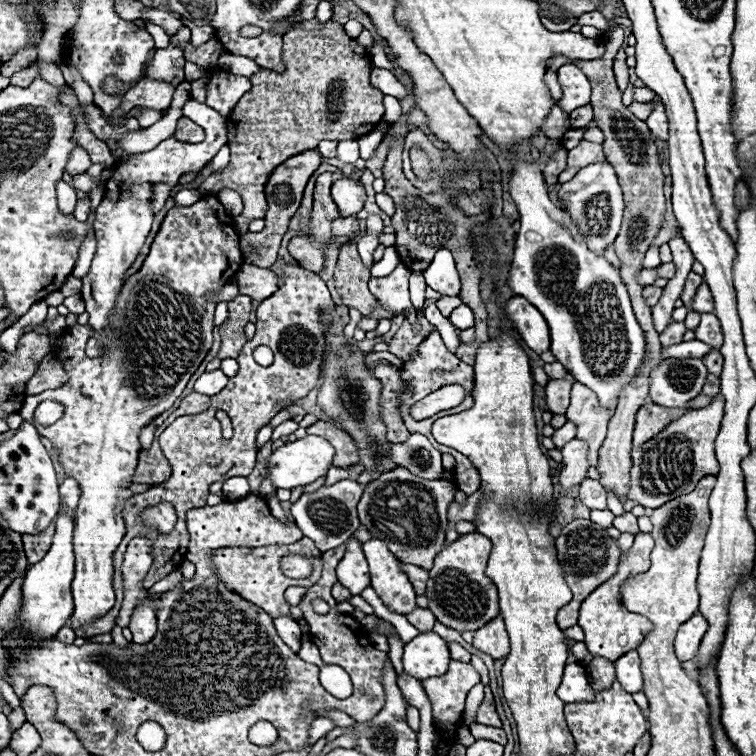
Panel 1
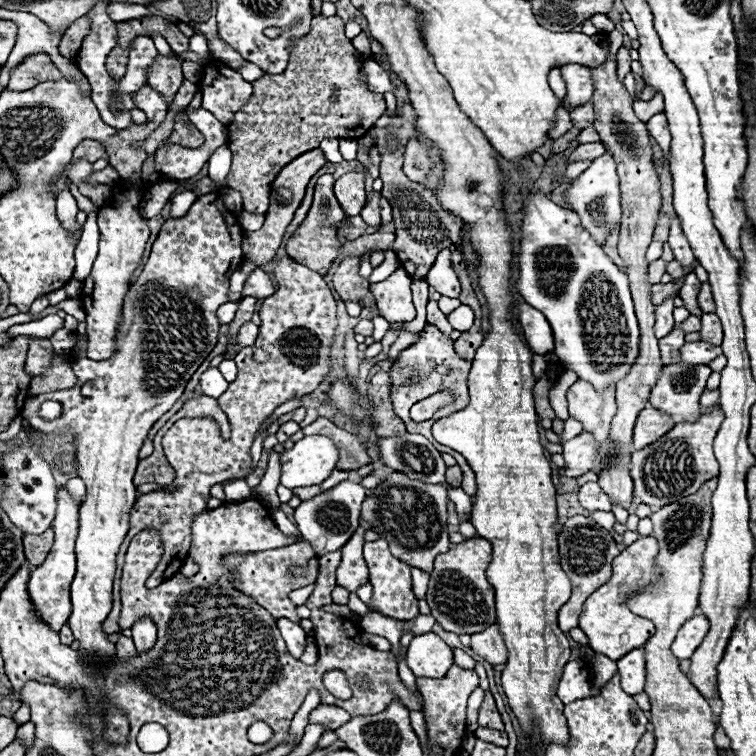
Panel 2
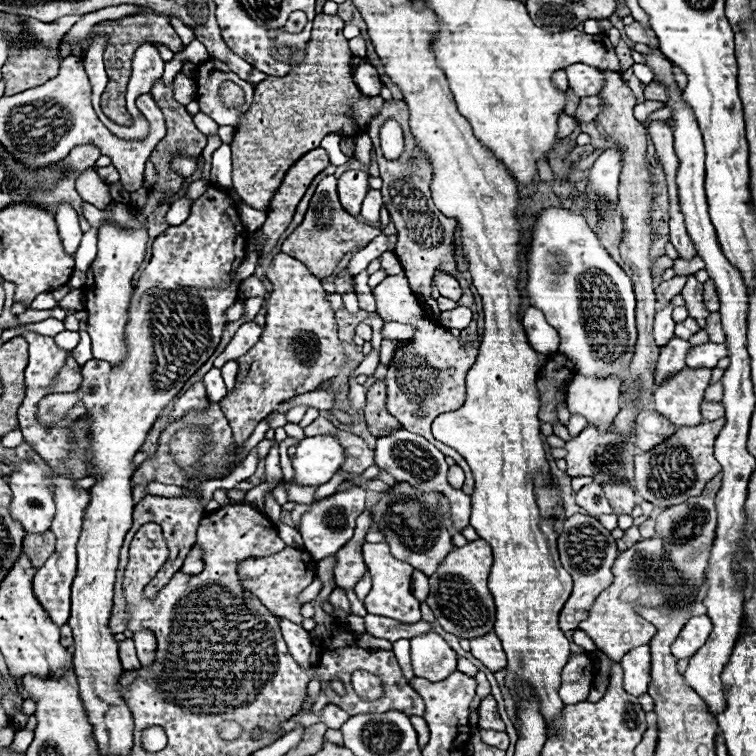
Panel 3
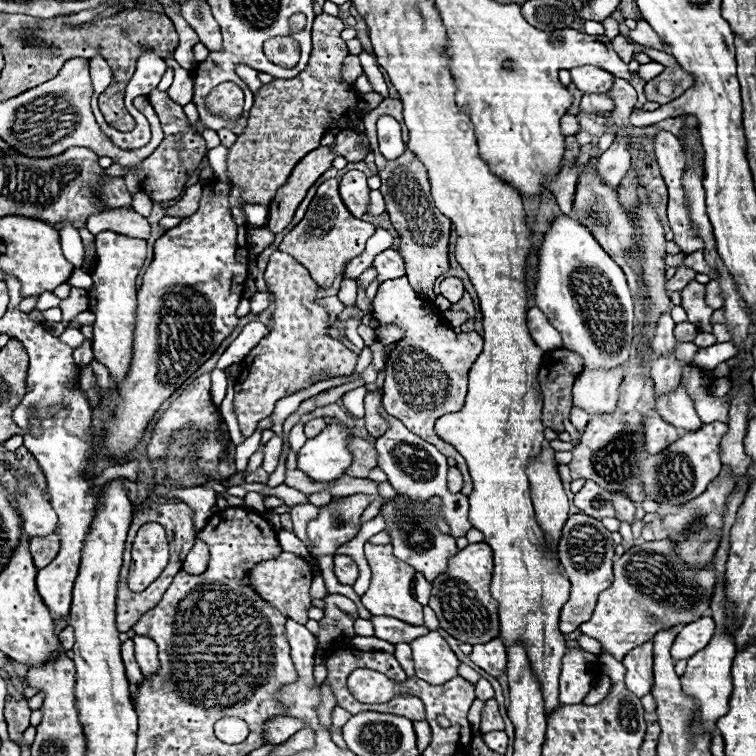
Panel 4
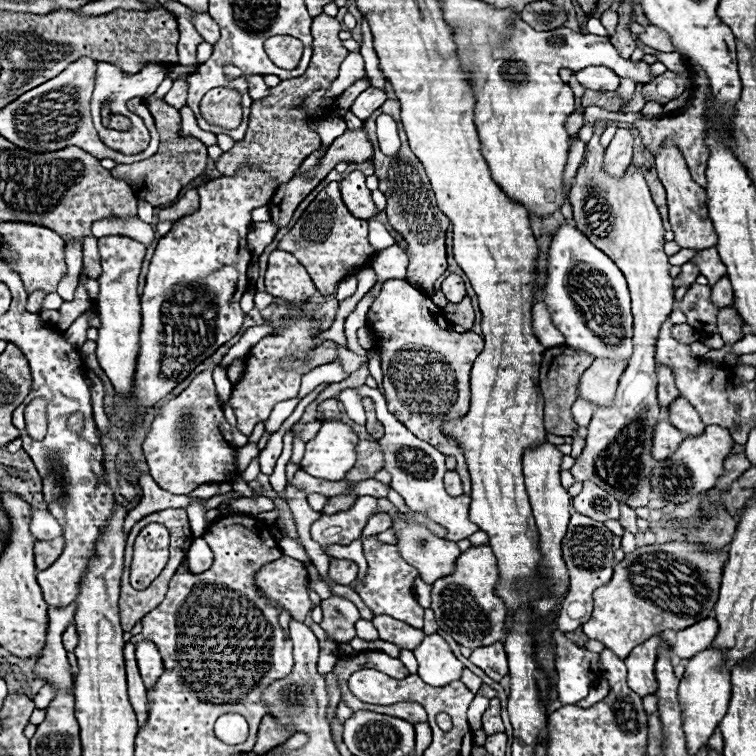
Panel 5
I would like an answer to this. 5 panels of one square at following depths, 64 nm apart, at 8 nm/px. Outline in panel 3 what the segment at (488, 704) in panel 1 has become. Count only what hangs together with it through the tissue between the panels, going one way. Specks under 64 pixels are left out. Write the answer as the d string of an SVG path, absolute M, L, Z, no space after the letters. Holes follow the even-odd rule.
M488 696L482 700L478 714L480 714L480 722L478 722L480 730L504 730L504 722L498 716L494 696Z

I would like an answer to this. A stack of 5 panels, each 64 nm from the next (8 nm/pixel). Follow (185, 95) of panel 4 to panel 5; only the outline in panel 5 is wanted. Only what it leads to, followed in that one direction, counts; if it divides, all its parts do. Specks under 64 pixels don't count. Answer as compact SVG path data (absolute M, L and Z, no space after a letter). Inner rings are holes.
M186 76L174 82L172 90L164 96L164 100L166 100L168 104L172 104L174 108L182 108L182 106L186 104Z

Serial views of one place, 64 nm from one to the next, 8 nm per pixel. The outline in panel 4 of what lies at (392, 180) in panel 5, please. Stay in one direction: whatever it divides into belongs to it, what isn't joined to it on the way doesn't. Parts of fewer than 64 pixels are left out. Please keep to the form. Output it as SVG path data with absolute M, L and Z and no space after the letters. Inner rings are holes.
M386 98L376 110L372 110L372 114L364 116L362 120L364 120L364 126L366 126L366 136L370 140L370 148L374 152L374 162L376 162L376 168L378 168L378 176L382 180L380 192L384 194L384 200L386 200L386 212L390 216L392 226L400 234L398 252L402 254L402 258L406 262L406 274L408 274L410 286L416 290L416 276L430 274L430 266L448 266L448 236L450 236L450 224L452 222L436 210L436 206L432 202L430 184L426 180L424 166L416 158L416 154L406 150L396 160L386 160L380 154L378 142L376 142L376 120L384 114L392 114L402 124L404 122L402 120L402 102Z

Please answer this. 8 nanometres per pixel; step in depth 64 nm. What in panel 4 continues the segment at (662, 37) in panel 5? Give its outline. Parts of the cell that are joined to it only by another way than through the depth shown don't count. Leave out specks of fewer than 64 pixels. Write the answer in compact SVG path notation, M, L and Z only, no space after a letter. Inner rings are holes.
M638 22L636 30L630 30L630 38L638 44L644 44L648 48L656 48L656 50L664 50L664 42L660 40L660 36L652 30L652 26L648 22Z

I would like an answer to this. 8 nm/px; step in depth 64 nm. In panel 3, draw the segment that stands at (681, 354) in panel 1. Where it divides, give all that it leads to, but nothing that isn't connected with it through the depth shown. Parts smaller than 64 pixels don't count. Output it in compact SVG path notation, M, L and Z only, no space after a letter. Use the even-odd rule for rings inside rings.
M702 344L702 346L692 346L692 350L688 352L688 358L686 358L686 364L690 368L716 368L718 360L720 358L726 358L728 356L728 346L726 344Z

